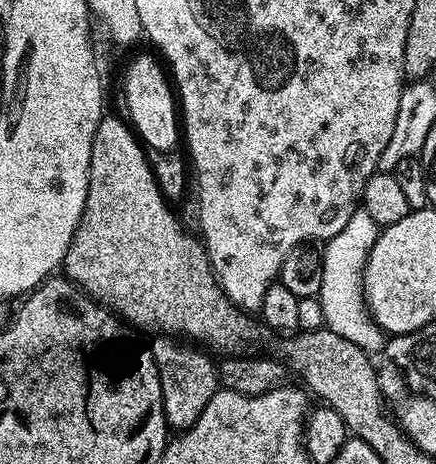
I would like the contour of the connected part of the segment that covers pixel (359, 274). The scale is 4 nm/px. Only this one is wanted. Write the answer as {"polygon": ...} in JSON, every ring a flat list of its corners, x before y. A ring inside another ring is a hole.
{"polygon":[[360,207,350,215,350,223,346,223,346,227,342,227,338,235,331,237,322,249,324,262,319,299,322,303,325,326,334,331,335,335,356,344,369,355,379,354,386,340,384,330,372,317,372,310,368,307,364,291,364,268,376,242,377,232,378,226,374,219]]}

